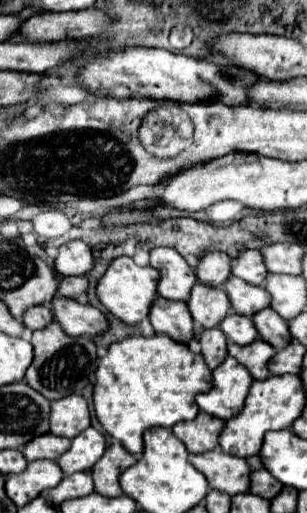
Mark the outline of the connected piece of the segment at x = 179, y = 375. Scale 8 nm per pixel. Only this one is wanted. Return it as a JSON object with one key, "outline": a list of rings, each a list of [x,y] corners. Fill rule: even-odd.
{"outline":[[[157,333],[155,337],[127,337],[123,341],[113,343],[109,347],[109,353],[99,359],[99,367],[95,375],[97,375],[97,385],[93,391],[93,403],[95,403],[97,419],[113,439],[123,441],[123,447],[137,457],[143,453],[145,429],[151,427],[171,429],[175,423],[193,421],[199,413],[195,395],[207,393],[213,383],[211,369],[205,365],[201,353],[193,353],[187,345],[177,343],[161,333]]]}

